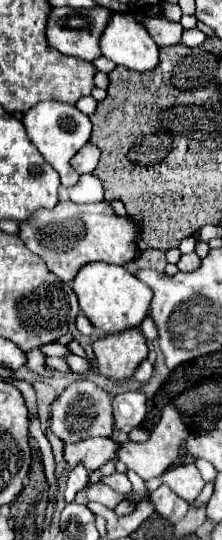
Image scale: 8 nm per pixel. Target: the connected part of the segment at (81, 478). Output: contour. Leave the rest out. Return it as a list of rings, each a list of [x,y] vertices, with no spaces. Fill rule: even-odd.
[[[75,467],[71,469],[69,473],[69,479],[67,479],[67,487],[65,487],[65,501],[73,501],[75,493],[79,491],[79,487],[85,487],[89,483],[89,477],[91,473],[85,469],[85,467]]]

